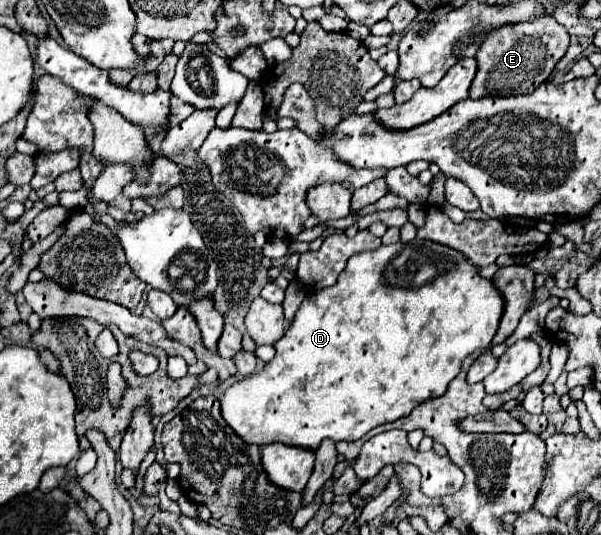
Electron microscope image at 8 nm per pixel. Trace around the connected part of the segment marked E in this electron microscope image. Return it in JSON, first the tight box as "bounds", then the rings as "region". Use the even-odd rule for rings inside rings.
{"bounds":[469,16,569,100],"region":[[[551,16],[493,30],[477,52],[479,72],[471,84],[469,98],[477,100],[483,96],[531,94],[537,86],[541,86],[549,78],[551,70],[565,56],[567,48],[569,48],[569,34]]]}

